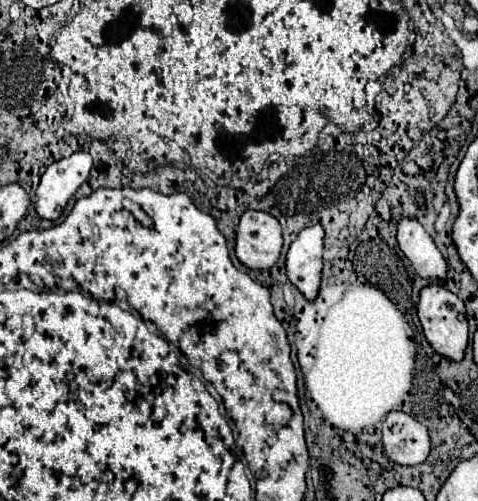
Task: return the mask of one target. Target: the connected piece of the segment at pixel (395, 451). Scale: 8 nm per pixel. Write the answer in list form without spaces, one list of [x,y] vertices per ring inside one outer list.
[[[390,412],[382,424],[386,456],[402,466],[416,466],[428,458],[430,436],[424,424],[404,412]]]

